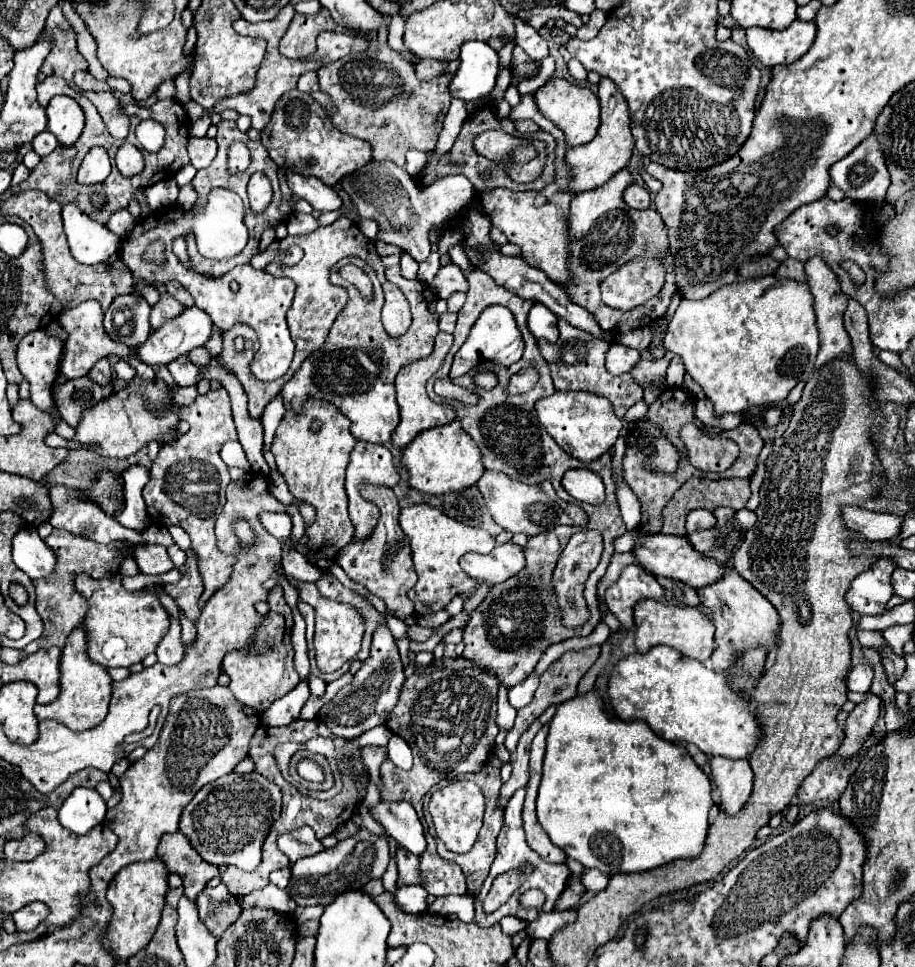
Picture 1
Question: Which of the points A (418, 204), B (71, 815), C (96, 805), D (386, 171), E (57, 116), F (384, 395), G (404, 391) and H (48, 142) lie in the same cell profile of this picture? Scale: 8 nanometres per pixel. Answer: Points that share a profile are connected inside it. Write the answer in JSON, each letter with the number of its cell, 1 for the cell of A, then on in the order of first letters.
{"A":1,"B":2,"C":2,"D":1,"E":3,"F":4,"G":5,"H":6}

